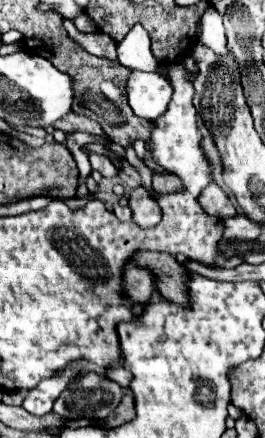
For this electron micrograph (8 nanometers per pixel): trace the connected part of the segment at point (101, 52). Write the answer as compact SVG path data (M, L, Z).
M63 18L62 26L67 31L68 36L90 54L110 61L118 61L116 42L109 35L102 32L82 34L74 26L74 22L66 18Z

